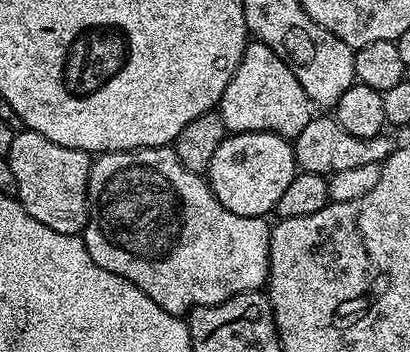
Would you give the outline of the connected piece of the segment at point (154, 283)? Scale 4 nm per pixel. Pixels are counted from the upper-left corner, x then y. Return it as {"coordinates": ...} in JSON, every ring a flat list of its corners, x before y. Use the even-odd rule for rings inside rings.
{"coordinates":[[139,147,137,151,105,151,97,154,92,160,90,181,88,182,88,220,82,232,82,238,90,257,102,265,110,273,118,273,126,281,138,285,150,301,162,305,170,314,180,317,194,307,218,305,238,293,259,291,268,282,268,262,270,261,270,237,272,227,264,217,238,217,238,213,230,213,230,209,222,209,218,197,208,187,208,180,201,172,186,169,182,161,178,161,175,150,166,147]]}

